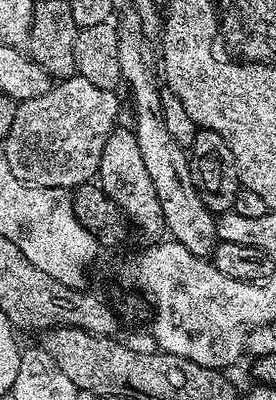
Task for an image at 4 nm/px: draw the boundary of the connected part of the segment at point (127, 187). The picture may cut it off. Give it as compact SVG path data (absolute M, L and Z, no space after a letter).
M115 126L108 141L104 141L104 153L100 153L96 182L102 192L122 210L129 226L154 241L161 236L158 234L166 231L160 197L156 197L156 185L152 185L152 177L148 177L148 169L144 166L144 157L140 157L140 145L133 130L129 126L122 126Z

